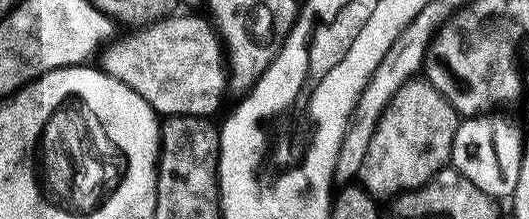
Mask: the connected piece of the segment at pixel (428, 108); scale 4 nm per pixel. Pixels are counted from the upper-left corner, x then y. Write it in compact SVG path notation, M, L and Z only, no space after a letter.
M415 77L408 80L398 90L396 97L392 97L376 125L376 133L372 133L372 142L364 153L364 161L357 168L361 185L374 197L394 195L397 191L417 191L425 183L431 182L434 175L450 163L452 141L456 137L459 122L460 116L453 105L426 78Z

